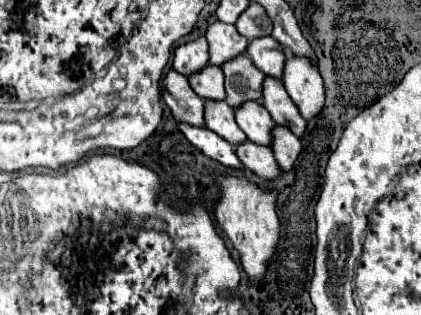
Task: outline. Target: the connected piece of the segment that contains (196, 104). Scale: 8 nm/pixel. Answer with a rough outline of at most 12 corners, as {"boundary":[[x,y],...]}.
{"boundary":[[169,69],[163,101],[177,121],[203,127],[203,99]]}

